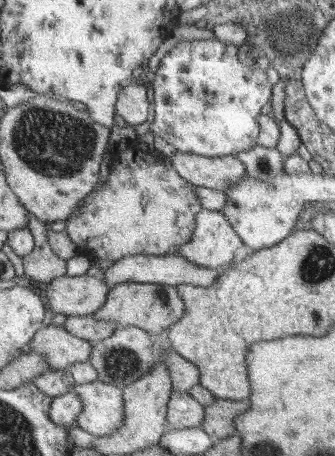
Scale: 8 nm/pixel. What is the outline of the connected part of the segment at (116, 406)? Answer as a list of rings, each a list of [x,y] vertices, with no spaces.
[[[97,380],[90,384],[76,384],[72,391],[82,401],[82,412],[75,424],[80,429],[102,437],[114,434],[123,425],[123,387]]]

